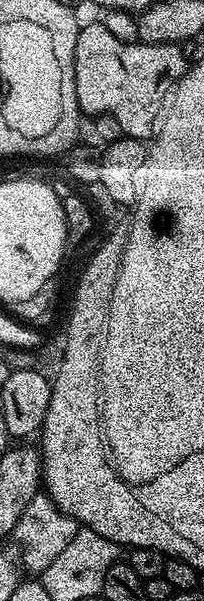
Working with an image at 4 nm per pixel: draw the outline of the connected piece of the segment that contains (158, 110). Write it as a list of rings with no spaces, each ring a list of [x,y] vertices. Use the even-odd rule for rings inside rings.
[[[82,23],[77,30],[75,42],[75,62],[73,77],[75,78],[75,94],[82,113],[90,112],[90,117],[110,116],[119,122],[122,133],[126,137],[144,141],[152,137],[155,125],[167,104],[167,97],[176,81],[180,80],[186,71],[185,56],[176,44],[143,44],[132,42],[128,44],[120,40],[109,28],[101,24]]]

